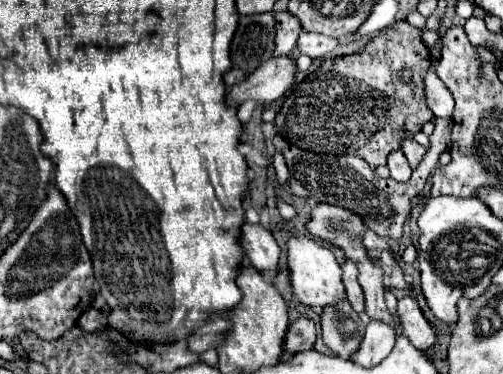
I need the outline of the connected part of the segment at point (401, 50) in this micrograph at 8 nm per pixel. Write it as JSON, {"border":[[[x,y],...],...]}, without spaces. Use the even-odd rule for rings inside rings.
{"border":[[[399,20],[399,22],[395,22],[395,28],[389,28],[389,30],[381,32],[379,36],[375,36],[375,38],[373,38],[365,48],[361,48],[359,52],[347,54],[347,56],[341,56],[341,58],[335,58],[335,60],[325,60],[325,62],[317,68],[317,72],[309,74],[305,80],[301,80],[299,84],[295,84],[295,88],[285,96],[285,100],[283,100],[281,108],[279,108],[279,118],[275,118],[277,132],[279,132],[287,142],[305,140],[305,142],[307,142],[305,146],[309,146],[309,150],[313,150],[313,152],[317,152],[317,154],[355,154],[355,156],[363,158],[371,168],[377,168],[377,166],[381,166],[381,164],[387,162],[387,156],[389,156],[393,150],[399,148],[399,144],[401,144],[401,140],[403,140],[405,136],[417,134],[417,132],[421,130],[421,124],[425,124],[425,122],[429,122],[429,120],[433,118],[433,112],[431,112],[431,110],[427,108],[427,104],[425,104],[425,92],[423,92],[423,78],[425,78],[429,66],[431,66],[431,52],[429,52],[429,48],[425,46],[425,42],[421,40],[421,30],[417,30],[417,28],[409,26],[407,22],[401,22],[401,20]]]}

